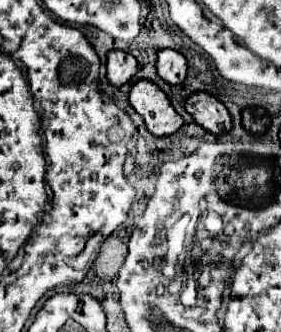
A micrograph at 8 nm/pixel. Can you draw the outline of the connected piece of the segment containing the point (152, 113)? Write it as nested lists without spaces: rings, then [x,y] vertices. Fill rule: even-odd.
[[[140,79],[130,89],[130,105],[146,121],[146,127],[156,137],[172,135],[180,129],[182,117],[172,109],[166,93],[152,81]]]

